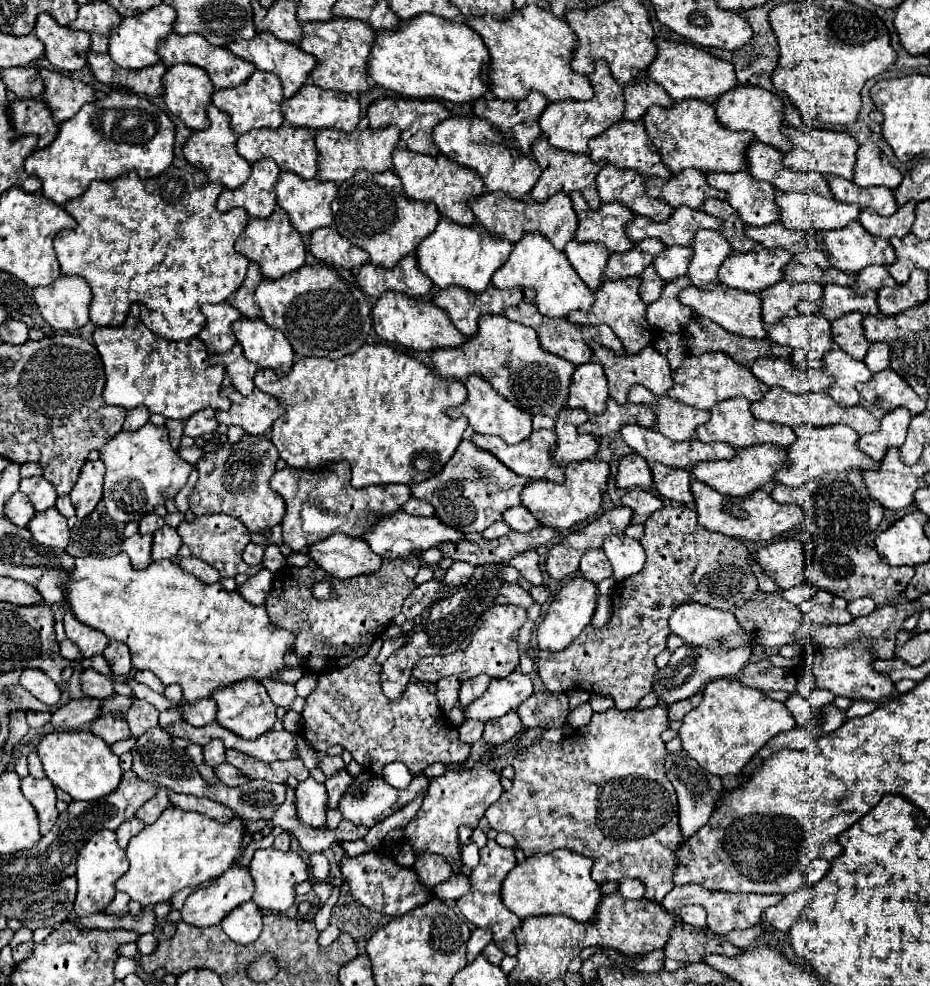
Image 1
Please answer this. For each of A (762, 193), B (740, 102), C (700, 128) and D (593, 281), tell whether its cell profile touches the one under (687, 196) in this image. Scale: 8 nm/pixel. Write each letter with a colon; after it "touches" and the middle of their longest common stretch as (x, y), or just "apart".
A: touches (716, 188)
B: apart
C: touches (693, 168)
D: apart

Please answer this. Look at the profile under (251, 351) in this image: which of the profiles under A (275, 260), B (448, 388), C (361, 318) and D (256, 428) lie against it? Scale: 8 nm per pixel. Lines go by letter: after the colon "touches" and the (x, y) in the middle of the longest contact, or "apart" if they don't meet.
A: apart
B: touches (276, 372)
C: touches (282, 333)
D: apart

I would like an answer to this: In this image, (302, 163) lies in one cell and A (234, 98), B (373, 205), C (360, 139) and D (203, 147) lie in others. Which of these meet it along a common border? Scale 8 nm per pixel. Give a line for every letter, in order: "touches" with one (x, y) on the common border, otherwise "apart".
A: touches (262, 128)
B: apart
C: touches (318, 155)
D: touches (239, 153)

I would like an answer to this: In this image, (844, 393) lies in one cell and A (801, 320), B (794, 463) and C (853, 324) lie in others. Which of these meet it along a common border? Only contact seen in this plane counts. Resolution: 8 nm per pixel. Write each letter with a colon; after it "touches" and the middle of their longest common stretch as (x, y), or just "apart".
A: touches (825, 355)
B: apart
C: touches (848, 354)

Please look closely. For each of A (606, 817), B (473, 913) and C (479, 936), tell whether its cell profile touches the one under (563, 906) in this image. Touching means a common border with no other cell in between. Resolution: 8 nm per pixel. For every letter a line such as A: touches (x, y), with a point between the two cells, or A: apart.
A: touches (573, 852)
B: touches (501, 895)
C: apart

